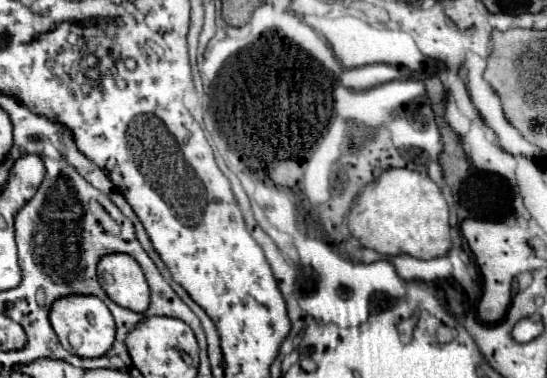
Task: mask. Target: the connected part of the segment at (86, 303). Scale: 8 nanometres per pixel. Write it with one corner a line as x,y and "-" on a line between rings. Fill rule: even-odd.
86,295
62,297
52,305
50,321
52,321
52,327
54,327
62,347
76,357
82,357
82,359
102,357
114,345
114,337
116,337
114,317
98,297
92,297
92,295
88,295
88,297

